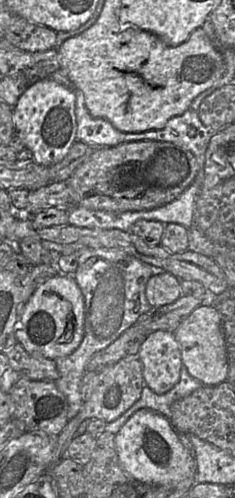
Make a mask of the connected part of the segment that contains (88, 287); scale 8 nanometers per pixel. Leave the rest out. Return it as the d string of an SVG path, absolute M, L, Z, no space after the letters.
M84 248L77 252L79 252L78 267L73 277L84 296L84 336L70 355L54 360L58 370L55 384L67 399L68 421L75 417L83 406L80 383L86 373L88 362L152 308L145 295L146 283L153 275L165 272L127 254L122 249Z

